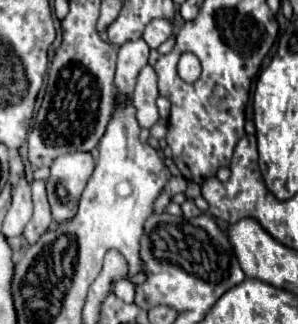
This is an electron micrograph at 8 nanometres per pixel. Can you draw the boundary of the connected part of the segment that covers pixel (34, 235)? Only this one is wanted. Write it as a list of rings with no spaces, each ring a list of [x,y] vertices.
[[[42,180],[32,182],[32,198],[34,198],[34,216],[24,228],[24,238],[26,238],[28,244],[36,244],[52,222],[50,204],[48,204],[46,188],[44,188]]]

